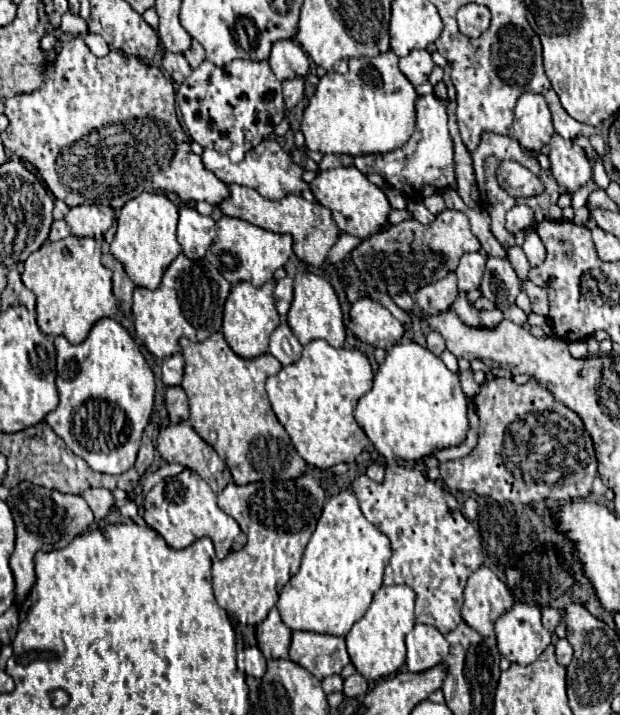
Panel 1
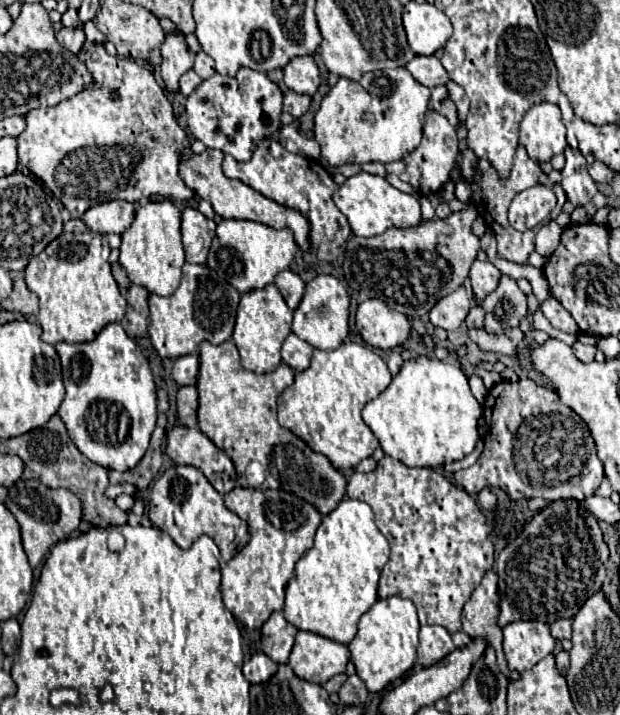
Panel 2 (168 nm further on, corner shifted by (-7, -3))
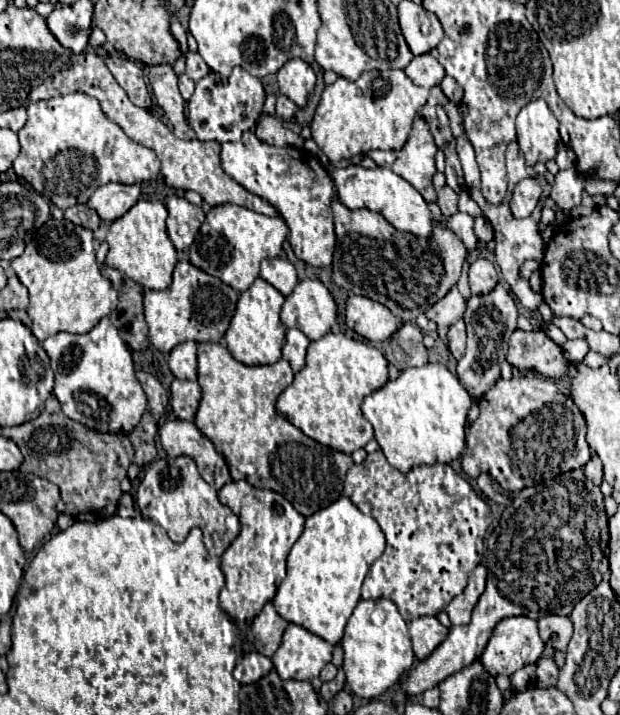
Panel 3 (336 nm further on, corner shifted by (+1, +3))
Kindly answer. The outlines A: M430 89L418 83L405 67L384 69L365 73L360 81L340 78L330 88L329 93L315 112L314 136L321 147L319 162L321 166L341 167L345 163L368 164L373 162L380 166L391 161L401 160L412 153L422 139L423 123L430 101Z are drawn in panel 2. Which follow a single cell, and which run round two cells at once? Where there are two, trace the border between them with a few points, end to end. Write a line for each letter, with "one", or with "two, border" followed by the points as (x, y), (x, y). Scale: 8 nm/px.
A: one

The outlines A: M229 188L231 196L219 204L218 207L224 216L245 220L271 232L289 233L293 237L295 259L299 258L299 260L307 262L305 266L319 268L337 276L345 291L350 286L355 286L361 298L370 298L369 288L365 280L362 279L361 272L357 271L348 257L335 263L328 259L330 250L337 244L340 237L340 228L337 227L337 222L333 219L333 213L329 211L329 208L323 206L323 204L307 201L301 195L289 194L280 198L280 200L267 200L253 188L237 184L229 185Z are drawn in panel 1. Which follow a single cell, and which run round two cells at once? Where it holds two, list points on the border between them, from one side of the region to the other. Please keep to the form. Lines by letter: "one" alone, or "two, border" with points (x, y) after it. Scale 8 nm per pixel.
A: one

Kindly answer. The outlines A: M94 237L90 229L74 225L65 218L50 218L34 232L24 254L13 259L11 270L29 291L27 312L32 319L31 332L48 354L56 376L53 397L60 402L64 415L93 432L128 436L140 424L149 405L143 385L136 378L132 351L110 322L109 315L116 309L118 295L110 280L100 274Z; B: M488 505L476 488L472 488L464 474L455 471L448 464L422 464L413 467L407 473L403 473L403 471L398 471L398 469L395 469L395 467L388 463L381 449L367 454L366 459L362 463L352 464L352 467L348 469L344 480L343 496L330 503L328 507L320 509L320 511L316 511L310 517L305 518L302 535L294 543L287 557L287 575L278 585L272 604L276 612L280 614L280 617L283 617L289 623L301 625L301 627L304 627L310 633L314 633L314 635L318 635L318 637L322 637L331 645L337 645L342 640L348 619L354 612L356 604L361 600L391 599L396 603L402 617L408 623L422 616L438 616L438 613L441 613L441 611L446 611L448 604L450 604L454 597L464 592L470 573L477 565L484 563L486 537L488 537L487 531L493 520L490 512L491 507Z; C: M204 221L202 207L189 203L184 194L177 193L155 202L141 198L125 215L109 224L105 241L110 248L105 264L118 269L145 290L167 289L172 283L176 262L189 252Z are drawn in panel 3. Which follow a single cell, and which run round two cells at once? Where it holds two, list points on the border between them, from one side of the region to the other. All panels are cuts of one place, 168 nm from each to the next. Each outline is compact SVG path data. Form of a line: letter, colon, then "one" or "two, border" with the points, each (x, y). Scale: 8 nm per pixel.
A: two, border (108, 316), (104, 316), (86, 332), (72, 333), (62, 331), (48, 336), (42, 343)
B: two, border (343, 496), (369, 514), (384, 536), (384, 548), (363, 578), (361, 599)
C: two, border (164, 201), (168, 214), (165, 220), (167, 235), (173, 247), (180, 255)

